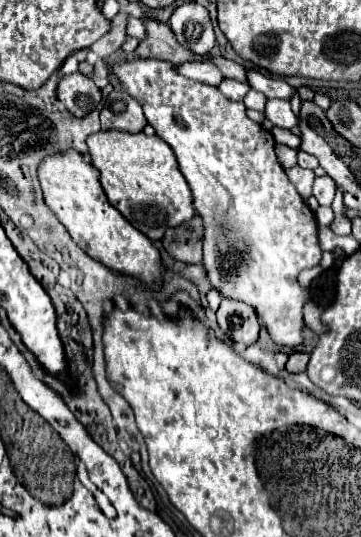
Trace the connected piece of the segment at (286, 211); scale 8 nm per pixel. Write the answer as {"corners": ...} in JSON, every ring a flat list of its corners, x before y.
{"corners":[[132,57,114,63,112,73,118,77,128,95,142,105,156,135,176,153,180,171,194,195,194,209,204,219,204,267,212,287,228,299,238,299,252,305,274,343,286,347,300,345,304,327,302,307,308,301,308,291,298,285,298,273,318,265,322,251,316,237,316,217,308,209,306,201,298,197,296,187,288,181,282,165,278,163,272,133,248,119,244,103,226,99,218,87,182,77,170,61]]}

